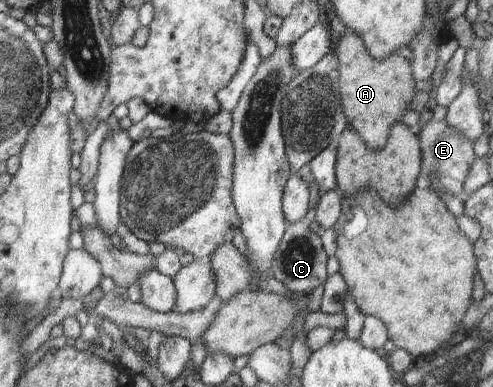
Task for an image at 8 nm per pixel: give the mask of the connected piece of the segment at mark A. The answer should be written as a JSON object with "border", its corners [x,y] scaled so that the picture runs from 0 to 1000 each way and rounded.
{"border":[[[712,80],[690,98],[680,140],[690,160],[690,258],[706,328],[714,326],[722,336],[746,388],[775,388],[795,323],[811,315],[832,284],[832,264],[844,243],[834,165],[805,137],[779,155],[759,155],[746,140],[738,106]]]}

